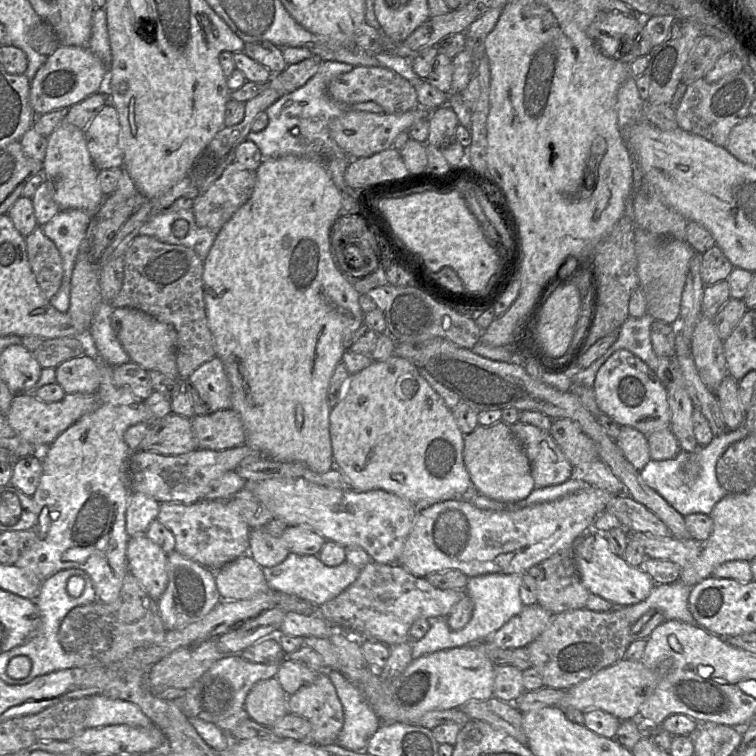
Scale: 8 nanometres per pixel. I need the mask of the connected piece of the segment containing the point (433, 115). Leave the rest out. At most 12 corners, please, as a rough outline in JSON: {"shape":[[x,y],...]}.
{"shape":[[448,104],[428,112],[427,144],[455,140],[459,120]]}

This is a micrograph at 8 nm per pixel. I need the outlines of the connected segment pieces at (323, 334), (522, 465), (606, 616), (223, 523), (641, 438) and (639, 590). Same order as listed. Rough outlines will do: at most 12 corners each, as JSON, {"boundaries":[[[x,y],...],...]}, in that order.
{"boundaries":[[[263,158],[204,260],[245,445],[332,469],[363,325],[322,161]],[[508,424],[464,435],[464,465],[479,494],[516,502],[535,489]],[[618,609],[554,613],[526,648],[568,690],[625,658]],[[223,501],[160,503],[176,552],[213,572],[248,554]],[[620,426],[615,443],[639,472],[651,459],[647,436]],[[592,529],[574,545],[584,587],[617,606],[655,583]]]}

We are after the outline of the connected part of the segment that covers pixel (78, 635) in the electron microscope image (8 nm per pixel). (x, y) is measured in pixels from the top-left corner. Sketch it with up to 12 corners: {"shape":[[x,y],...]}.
{"shape":[[128,572],[114,602],[71,609],[58,639],[76,667],[160,642],[157,601]]}

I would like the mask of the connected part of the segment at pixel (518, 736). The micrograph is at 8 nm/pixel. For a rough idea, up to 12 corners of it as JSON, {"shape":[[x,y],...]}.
{"shape":[[492,697],[460,709],[527,745],[522,712]]}

